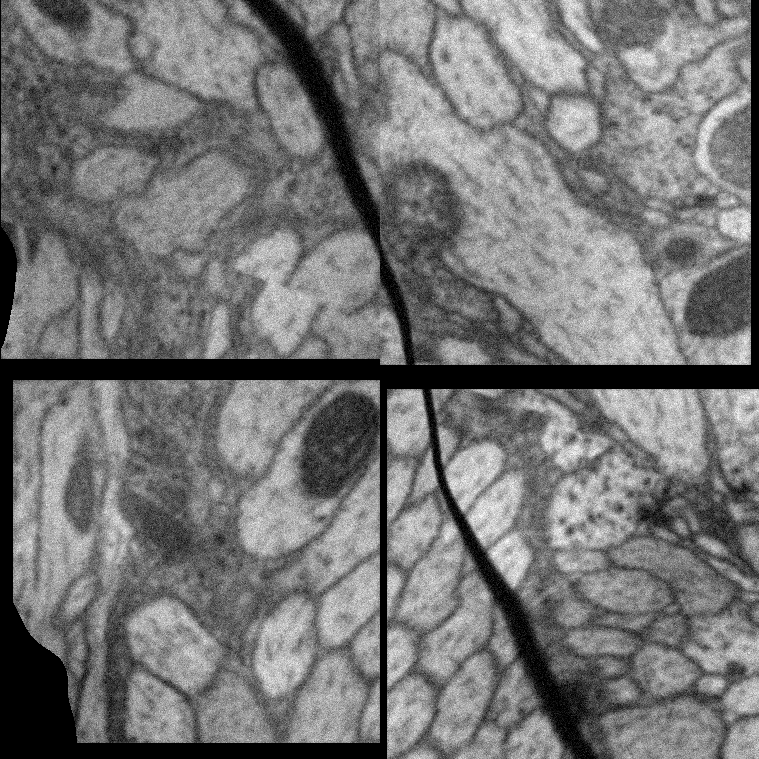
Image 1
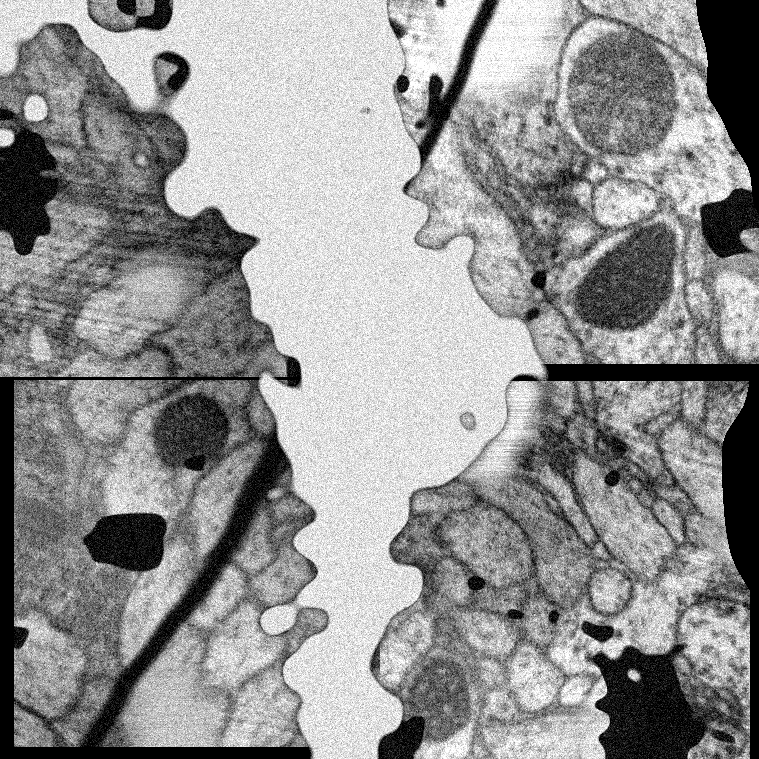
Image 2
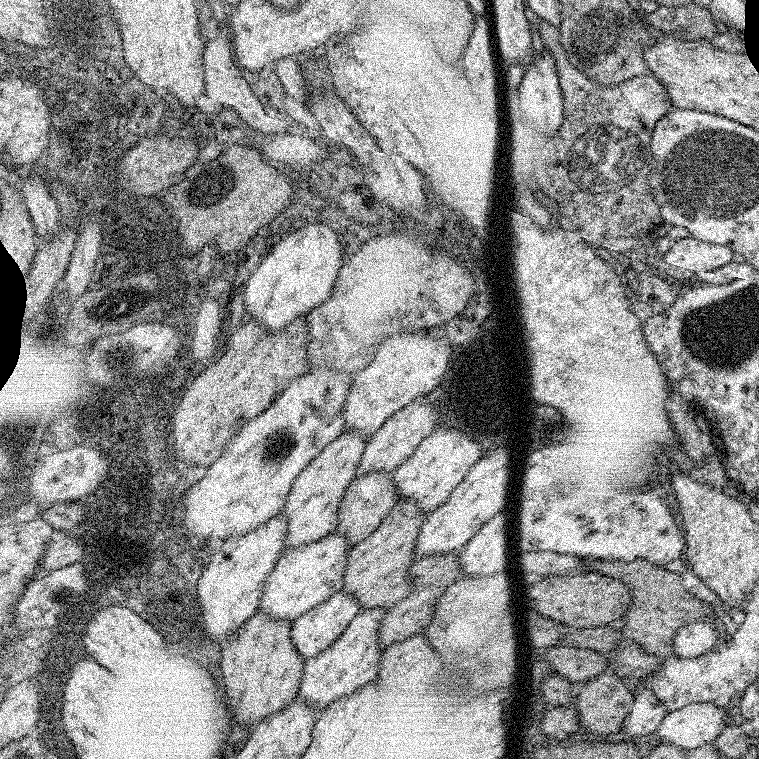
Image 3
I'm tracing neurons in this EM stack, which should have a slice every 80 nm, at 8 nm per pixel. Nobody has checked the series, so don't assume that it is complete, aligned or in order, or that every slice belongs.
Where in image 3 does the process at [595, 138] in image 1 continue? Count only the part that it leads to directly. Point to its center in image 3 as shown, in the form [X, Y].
[542, 103]

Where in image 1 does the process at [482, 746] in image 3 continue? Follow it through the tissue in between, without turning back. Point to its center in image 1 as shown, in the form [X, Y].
[540, 740]

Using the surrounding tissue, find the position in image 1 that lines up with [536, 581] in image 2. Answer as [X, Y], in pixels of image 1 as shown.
[685, 605]

